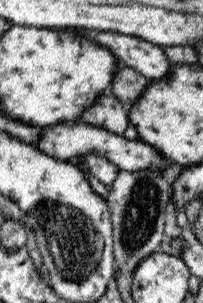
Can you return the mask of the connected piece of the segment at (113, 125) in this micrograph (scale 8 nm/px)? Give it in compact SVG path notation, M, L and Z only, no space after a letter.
M103 91L103 95L99 95L95 105L83 111L80 121L122 136L125 129L130 126L128 109L117 96L109 91Z

